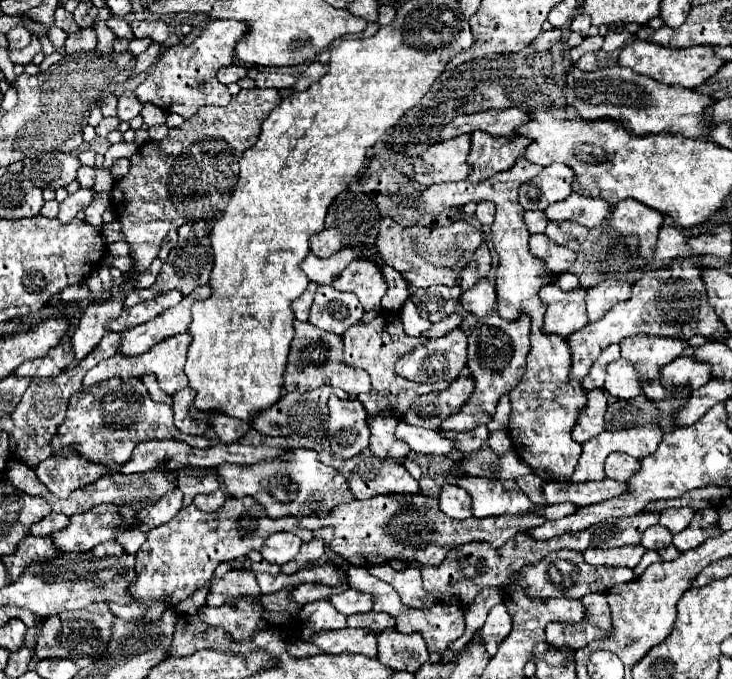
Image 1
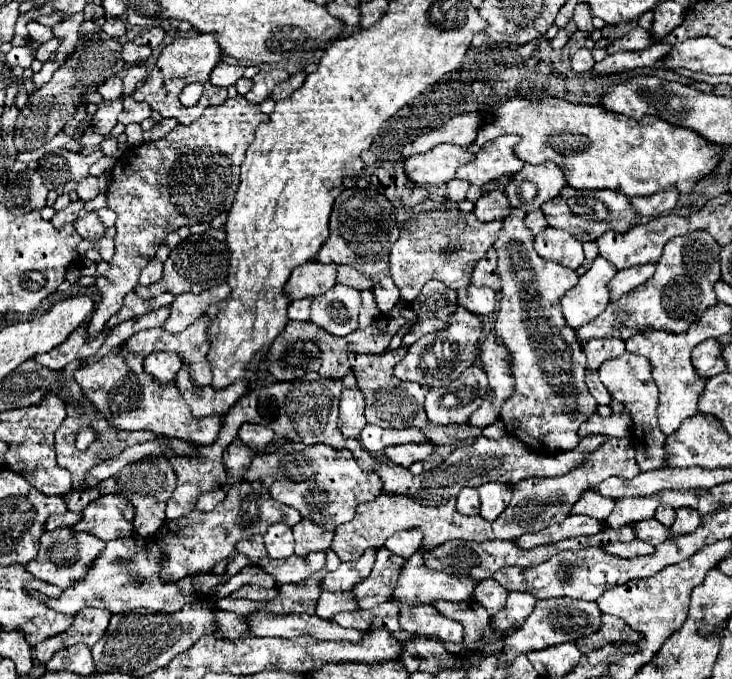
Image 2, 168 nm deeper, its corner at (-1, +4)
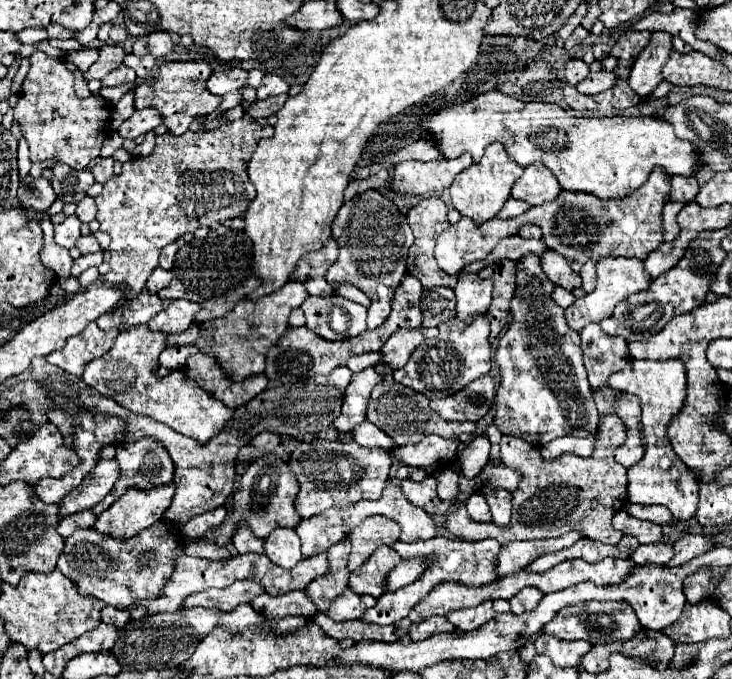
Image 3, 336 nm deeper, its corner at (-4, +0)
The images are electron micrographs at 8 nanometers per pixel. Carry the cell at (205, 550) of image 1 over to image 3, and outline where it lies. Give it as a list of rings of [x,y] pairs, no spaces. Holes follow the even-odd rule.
[[[268,453],[268,455],[254,459],[248,465],[246,473],[242,475],[240,483],[252,483],[252,491],[248,491],[250,507],[248,509],[232,507],[232,511],[226,515],[224,523],[206,531],[206,535],[202,537],[204,541],[214,541],[218,547],[228,547],[228,543],[234,537],[234,531],[238,529],[238,525],[242,521],[248,521],[248,527],[252,529],[254,537],[258,537],[258,539],[266,539],[278,525],[280,527],[296,527],[298,525],[300,517],[294,511],[294,497],[298,493],[298,481],[296,481],[294,473],[290,473],[290,469],[286,467],[286,461],[280,459],[276,453]]]

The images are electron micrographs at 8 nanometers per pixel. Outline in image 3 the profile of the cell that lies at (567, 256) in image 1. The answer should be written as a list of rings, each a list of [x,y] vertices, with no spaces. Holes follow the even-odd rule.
[[[546,249],[542,253],[542,269],[550,281],[554,281],[558,287],[574,289],[582,285],[582,277],[570,267],[566,257],[556,253],[554,249]]]

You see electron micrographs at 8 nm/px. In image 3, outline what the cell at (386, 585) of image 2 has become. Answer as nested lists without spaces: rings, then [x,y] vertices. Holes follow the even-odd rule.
[[[402,559],[388,575],[386,575],[386,593],[388,591],[396,591],[400,587],[406,587],[410,583],[414,583],[420,573],[426,569],[426,563],[420,559]]]

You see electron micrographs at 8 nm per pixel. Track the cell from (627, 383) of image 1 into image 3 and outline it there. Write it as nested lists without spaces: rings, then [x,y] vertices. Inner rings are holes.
[[[630,359],[624,369],[616,371],[608,385],[618,393],[636,395],[642,407],[642,437],[644,437],[644,457],[628,469],[628,503],[640,505],[666,505],[670,513],[680,521],[690,521],[698,507],[698,481],[692,477],[690,469],[682,465],[682,459],[674,453],[668,437],[666,425],[678,409],[682,409],[682,399],[686,397],[686,375],[682,361],[636,361]]]

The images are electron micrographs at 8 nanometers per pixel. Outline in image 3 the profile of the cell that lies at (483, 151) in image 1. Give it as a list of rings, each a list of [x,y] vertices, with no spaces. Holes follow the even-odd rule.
[[[492,143],[490,147],[486,147],[486,153],[478,163],[470,165],[462,173],[458,173],[458,177],[454,179],[454,183],[450,187],[452,205],[462,215],[474,219],[474,223],[484,223],[484,221],[492,219],[504,207],[504,203],[510,197],[510,189],[514,187],[514,183],[520,179],[522,173],[524,173],[524,169],[506,157],[504,147],[498,143]]]

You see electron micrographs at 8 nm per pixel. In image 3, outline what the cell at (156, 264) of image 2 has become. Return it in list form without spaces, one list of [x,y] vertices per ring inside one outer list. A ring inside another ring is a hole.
[[[156,267],[156,269],[152,271],[152,275],[148,277],[148,281],[146,281],[148,293],[150,293],[150,295],[156,295],[160,289],[164,289],[164,287],[170,283],[170,279],[172,279],[172,273],[170,273],[170,271],[164,271],[162,267]]]

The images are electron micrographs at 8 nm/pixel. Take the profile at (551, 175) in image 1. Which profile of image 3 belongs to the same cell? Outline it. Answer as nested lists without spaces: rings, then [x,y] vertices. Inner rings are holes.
[[[534,163],[524,169],[524,175],[516,181],[512,189],[514,199],[522,199],[528,205],[542,205],[548,201],[554,201],[560,193],[560,185],[554,177],[554,173],[542,165]]]

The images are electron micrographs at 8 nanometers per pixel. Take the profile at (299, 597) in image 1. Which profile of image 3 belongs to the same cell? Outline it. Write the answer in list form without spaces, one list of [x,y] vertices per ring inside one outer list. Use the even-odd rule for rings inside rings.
[[[388,545],[378,547],[354,573],[350,573],[348,587],[354,593],[366,593],[372,597],[380,597],[384,593],[384,577],[394,565],[398,565],[398,553]]]

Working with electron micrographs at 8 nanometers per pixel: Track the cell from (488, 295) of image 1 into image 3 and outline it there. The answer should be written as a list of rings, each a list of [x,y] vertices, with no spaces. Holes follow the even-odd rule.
[[[460,275],[456,285],[456,315],[462,321],[470,321],[470,317],[486,313],[492,303],[492,285],[478,275]]]

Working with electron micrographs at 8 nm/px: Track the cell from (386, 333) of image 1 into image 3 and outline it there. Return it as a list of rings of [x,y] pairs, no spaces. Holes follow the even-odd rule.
[[[376,363],[374,369],[382,371],[384,377],[382,381],[372,389],[370,401],[368,401],[368,411],[366,411],[366,419],[370,423],[374,423],[378,429],[382,429],[386,435],[390,435],[394,439],[394,443],[400,445],[408,445],[408,443],[418,443],[420,437],[436,433],[442,435],[442,431],[446,431],[446,437],[458,437],[462,433],[474,433],[476,425],[472,421],[466,423],[458,423],[458,421],[450,421],[450,423],[442,423],[442,417],[434,415],[434,411],[428,405],[428,397],[410,389],[410,387],[402,387],[400,383],[396,383],[392,379],[392,371],[388,365],[380,365]]]

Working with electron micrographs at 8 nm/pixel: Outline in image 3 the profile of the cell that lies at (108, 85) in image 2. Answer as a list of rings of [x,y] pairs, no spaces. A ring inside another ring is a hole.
[[[120,65],[118,69],[114,69],[110,75],[106,75],[102,79],[102,87],[116,87],[116,85],[124,85],[124,83],[132,83],[136,79],[134,69]]]

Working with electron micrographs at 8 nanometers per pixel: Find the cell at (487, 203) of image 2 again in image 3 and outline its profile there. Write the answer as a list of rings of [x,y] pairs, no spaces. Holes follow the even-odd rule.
[[[510,197],[496,217],[498,217],[498,219],[512,219],[512,217],[522,215],[528,207],[530,207],[530,205],[526,205],[524,201],[518,201],[518,199],[512,199],[512,197]]]

